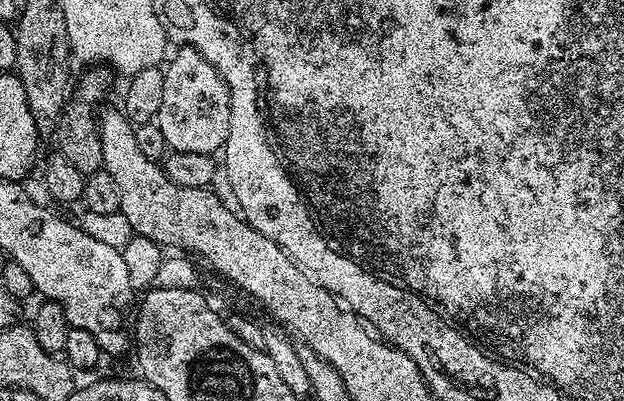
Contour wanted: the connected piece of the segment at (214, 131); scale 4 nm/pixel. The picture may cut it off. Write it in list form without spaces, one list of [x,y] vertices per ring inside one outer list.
[[[182,47],[164,65],[164,96],[156,123],[173,152],[217,154],[225,146],[230,126],[230,88],[222,76],[194,49]]]

